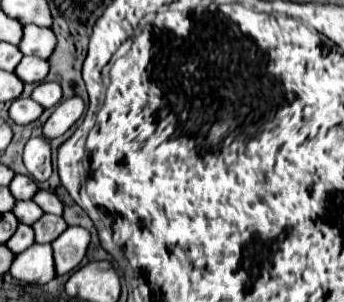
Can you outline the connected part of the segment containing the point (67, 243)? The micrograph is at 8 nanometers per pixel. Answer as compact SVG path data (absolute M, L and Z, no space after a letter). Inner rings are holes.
M70 226L62 236L58 236L52 242L56 274L68 274L70 270L74 270L86 256L88 244L90 244L90 232L82 226Z

